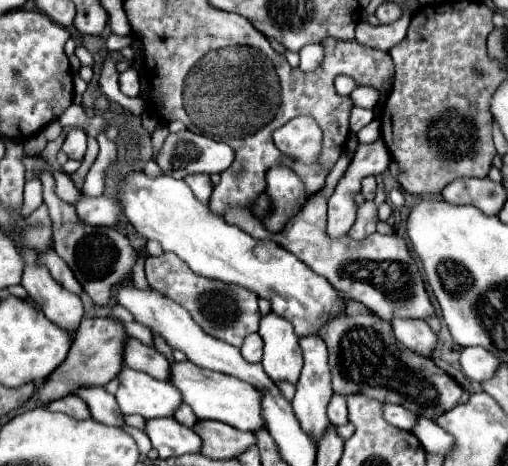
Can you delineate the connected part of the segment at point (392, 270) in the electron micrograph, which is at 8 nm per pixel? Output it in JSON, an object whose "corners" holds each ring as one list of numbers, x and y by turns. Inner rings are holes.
{"corners":[[323,188,317,190,307,200,307,208,303,214,297,214,281,234,271,234,263,228,261,220,255,218,247,208,233,206,227,208,223,218,229,224,239,226,253,238,269,238,293,252,299,260,303,260,313,272,325,276,331,286,347,294,349,300,365,304,373,314,377,314,381,320,391,322,393,318,419,318,427,320,435,316,435,308,429,302,429,294,425,290,425,284,421,280,417,262,409,254,407,242,401,234,371,234,363,240,349,238,349,234,341,238,331,238,327,234,327,198,323,194],[355,262,363,262,363,266,355,266]]}

